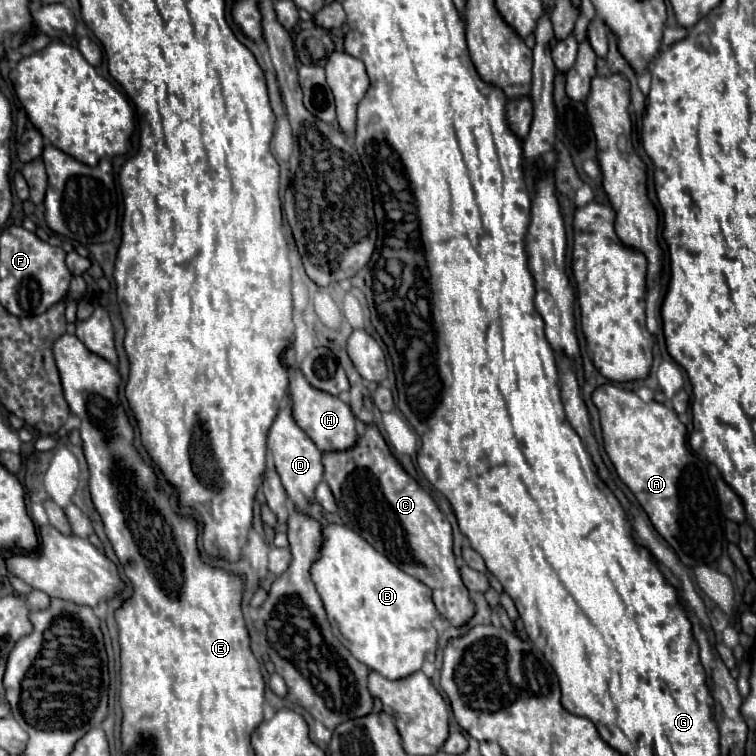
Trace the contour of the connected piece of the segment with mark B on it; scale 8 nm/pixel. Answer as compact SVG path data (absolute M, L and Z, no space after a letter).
M326 525L324 527L326 543L320 551L320 559L312 565L312 581L324 601L328 619L334 621L334 633L342 645L368 669L378 671L386 679L404 679L422 669L424 661L434 661L438 631L434 619L438 617L436 605L432 601L432 591L406 575L402 569L392 565L382 553L368 545L360 535L344 525Z

